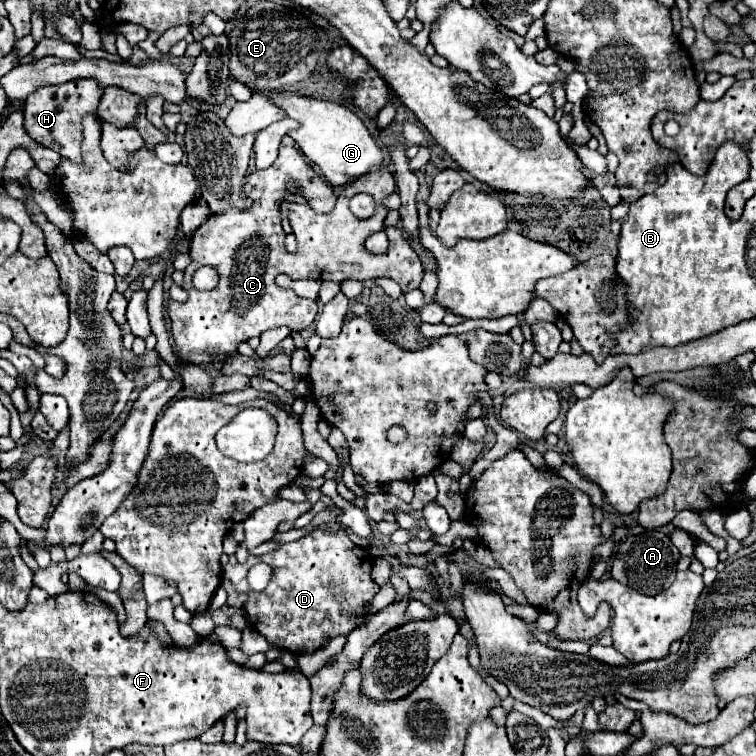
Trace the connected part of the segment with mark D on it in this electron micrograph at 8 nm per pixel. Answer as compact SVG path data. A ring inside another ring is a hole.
M345 532L307 534L269 554L249 556L245 564L227 564L223 576L233 582L239 594L247 594L243 612L247 614L249 626L265 636L267 642L293 654L311 654L327 636L349 634L353 626L363 624L349 622L349 616L361 612L379 592L379 586L371 580L371 558L363 548L353 544ZM257 562L267 562L275 568L275 574L263 592L255 592L247 584L247 570Z

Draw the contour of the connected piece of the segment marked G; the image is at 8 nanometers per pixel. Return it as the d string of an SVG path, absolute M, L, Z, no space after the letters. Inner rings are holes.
M279 94L273 98L273 102L279 104L289 118L299 122L299 128L291 130L291 138L297 142L299 150L309 158L309 162L323 172L331 186L345 186L367 172L383 168L381 148L375 144L367 126L353 110L329 100L299 94Z

